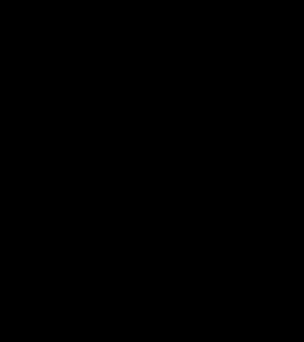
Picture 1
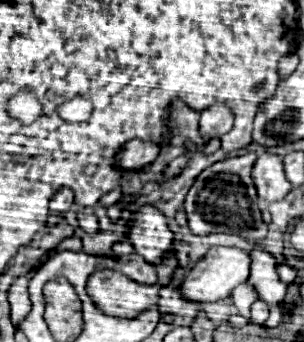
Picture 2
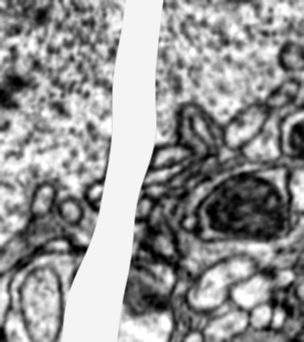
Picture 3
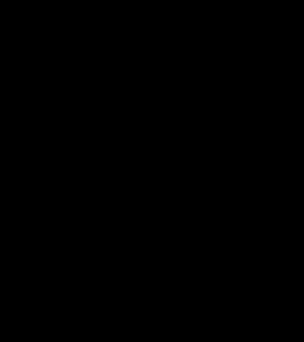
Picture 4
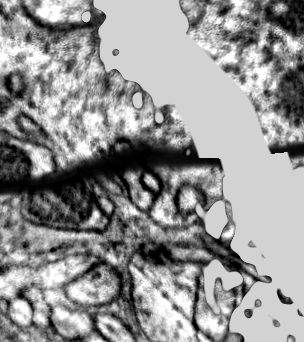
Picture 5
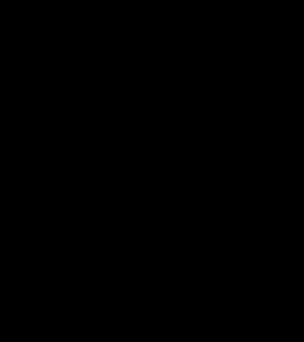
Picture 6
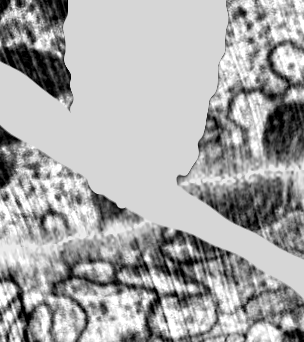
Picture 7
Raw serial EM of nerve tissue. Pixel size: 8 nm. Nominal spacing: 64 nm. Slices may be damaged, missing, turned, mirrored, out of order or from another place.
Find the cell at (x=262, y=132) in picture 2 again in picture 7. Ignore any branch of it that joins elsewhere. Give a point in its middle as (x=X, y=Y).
(x=301, y=124)

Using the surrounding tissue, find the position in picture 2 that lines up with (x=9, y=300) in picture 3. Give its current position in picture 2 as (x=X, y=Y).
(x=31, y=305)

